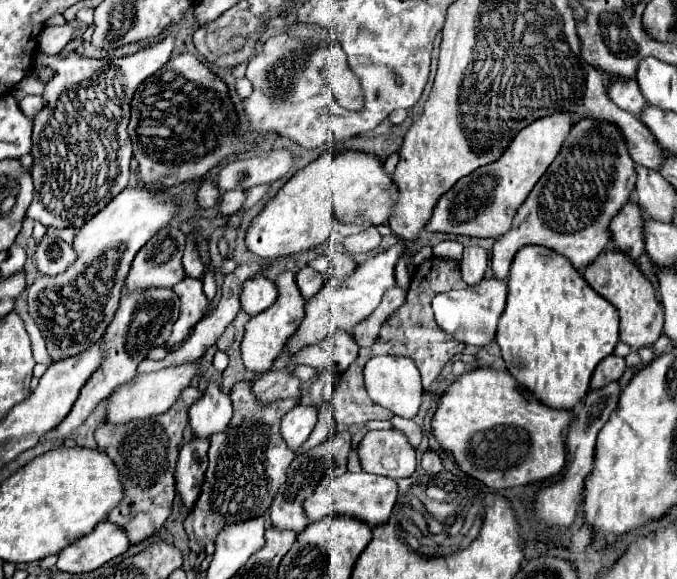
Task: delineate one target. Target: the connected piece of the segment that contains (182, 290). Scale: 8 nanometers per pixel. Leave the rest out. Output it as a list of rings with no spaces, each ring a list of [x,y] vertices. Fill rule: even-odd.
[[[184,278],[172,290],[178,292],[178,298],[180,298],[180,318],[174,324],[174,330],[172,330],[172,336],[166,342],[166,348],[186,340],[190,330],[210,310],[210,300],[206,298],[206,294],[202,290],[202,280],[198,280],[198,278]]]

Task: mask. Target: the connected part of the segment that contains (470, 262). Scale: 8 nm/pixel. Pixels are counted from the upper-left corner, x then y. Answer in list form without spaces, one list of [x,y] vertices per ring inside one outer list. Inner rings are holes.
[[[472,246],[464,250],[464,258],[460,262],[460,270],[462,270],[462,278],[466,284],[476,284],[484,278],[486,272],[486,264],[488,264],[488,254],[484,248],[480,246]]]

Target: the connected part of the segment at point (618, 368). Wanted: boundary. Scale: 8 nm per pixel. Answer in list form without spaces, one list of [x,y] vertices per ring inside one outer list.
[[[614,354],[606,356],[606,358],[596,366],[596,370],[594,370],[594,374],[592,374],[590,388],[600,388],[600,386],[606,386],[606,384],[612,382],[612,380],[618,380],[618,378],[622,376],[624,368],[626,368],[624,358],[614,356]]]

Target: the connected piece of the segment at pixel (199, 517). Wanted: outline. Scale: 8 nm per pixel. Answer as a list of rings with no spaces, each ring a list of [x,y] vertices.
[[[246,380],[232,386],[230,400],[234,406],[232,422],[228,424],[228,430],[210,438],[210,466],[206,470],[202,494],[184,520],[190,550],[196,554],[204,552],[206,542],[214,542],[224,526],[266,514],[272,498],[284,484],[290,462],[294,460],[294,452],[280,436],[280,418],[296,406],[294,398],[264,404],[252,392],[252,382]]]

